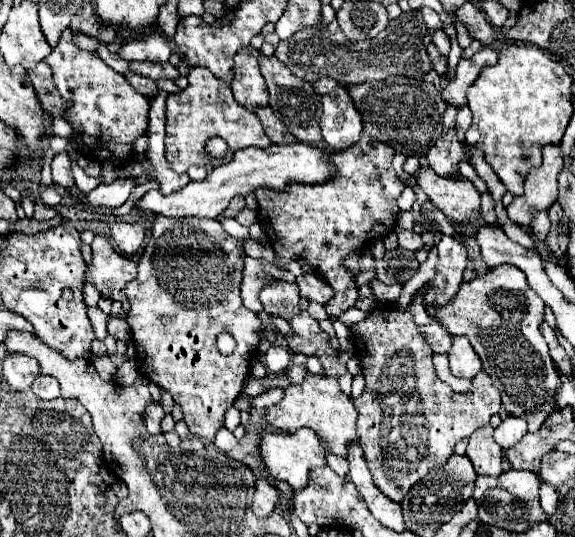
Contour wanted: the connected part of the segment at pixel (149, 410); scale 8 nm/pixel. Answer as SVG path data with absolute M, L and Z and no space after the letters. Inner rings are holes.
M151 403L151 405L145 407L145 417L143 417L143 421L145 421L145 427L147 427L147 431L149 431L151 435L161 433L159 423L161 423L163 415L165 415L165 411L163 411L163 407L157 405L157 403Z

